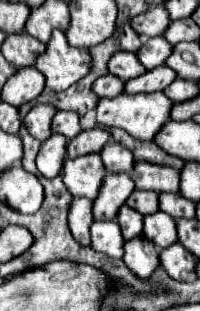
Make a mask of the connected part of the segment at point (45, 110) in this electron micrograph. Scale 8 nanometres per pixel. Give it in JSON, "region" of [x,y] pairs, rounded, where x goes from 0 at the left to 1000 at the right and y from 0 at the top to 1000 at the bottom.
{"region":[[[175,338],[115,383],[135,421],[195,447],[195,453],[225,453],[255,441],[255,389],[265,389],[265,370],[285,363],[275,344],[255,338]]]}

